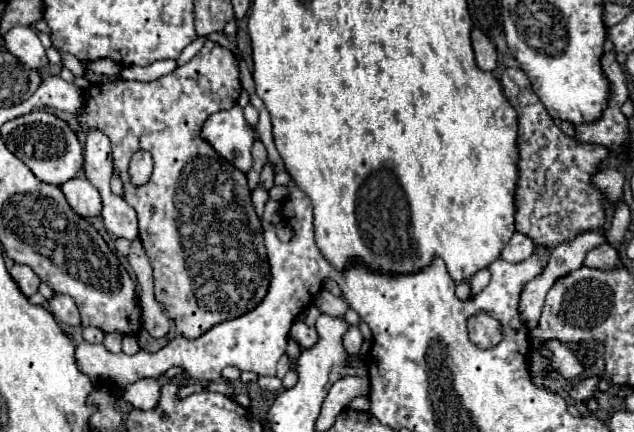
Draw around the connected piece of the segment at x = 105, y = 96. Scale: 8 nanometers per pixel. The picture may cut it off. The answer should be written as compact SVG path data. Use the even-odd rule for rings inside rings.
M206 40L202 50L188 64L166 76L160 76L158 80L128 82L118 78L92 84L84 94L86 106L78 114L78 120L84 128L100 128L112 142L114 170L120 174L126 188L124 200L128 200L128 204L138 214L140 240L148 252L148 258L152 260L154 296L164 306L168 316L174 320L176 330L184 338L198 338L210 330L212 324L220 324L256 308L256 304L264 298L264 292L268 292L270 270L262 240L262 222L254 212L246 174L216 154L216 150L200 138L204 120L214 112L232 108L240 96L240 90L242 86L234 54L226 46ZM138 148L150 150L154 158L152 176L142 186L134 186L128 176L132 152Z

